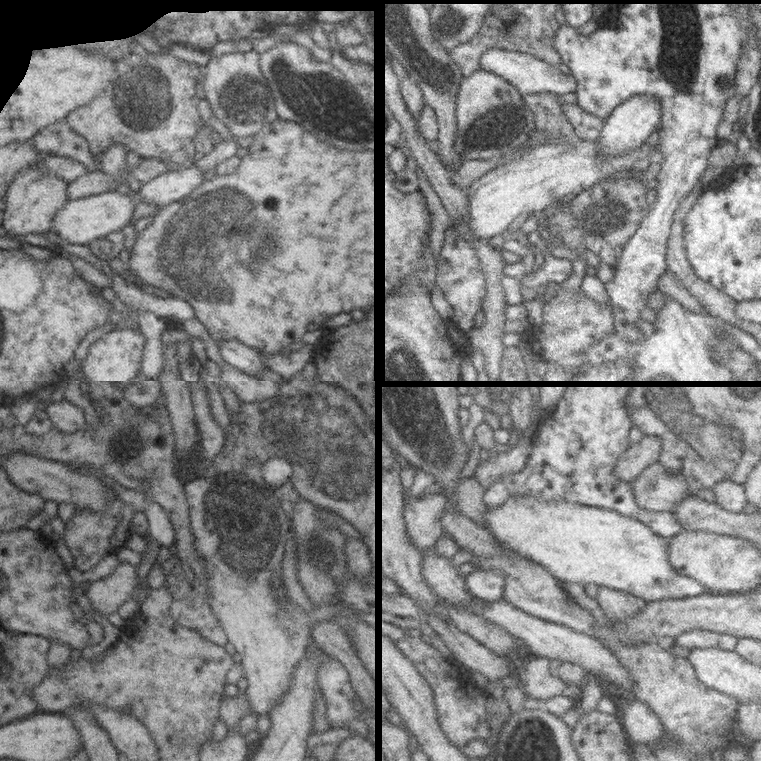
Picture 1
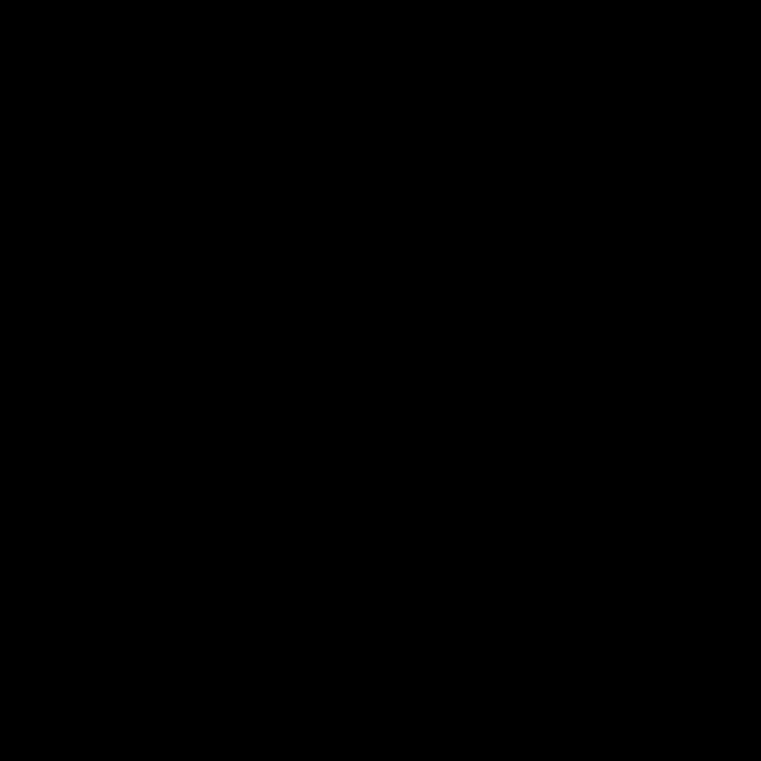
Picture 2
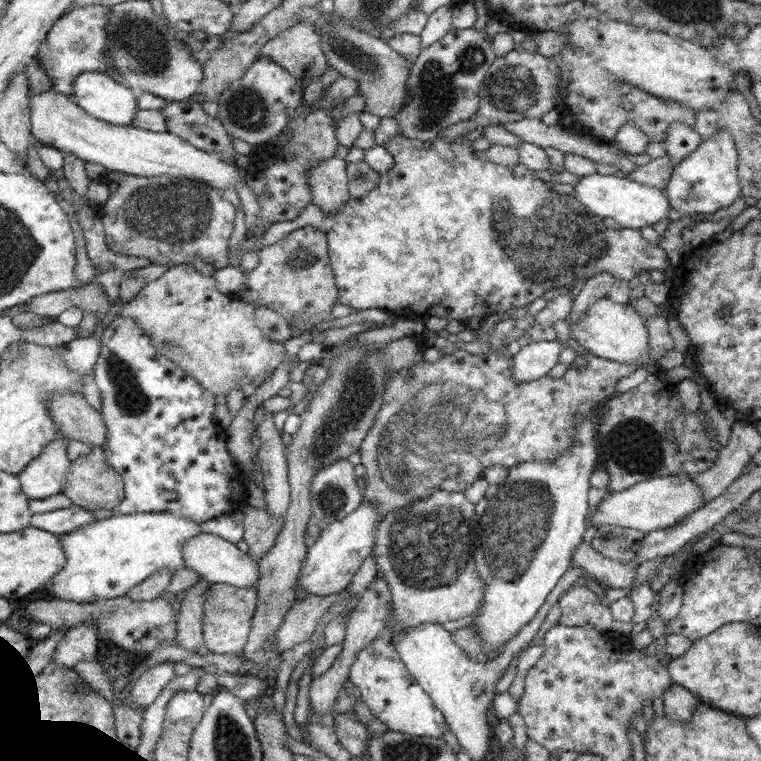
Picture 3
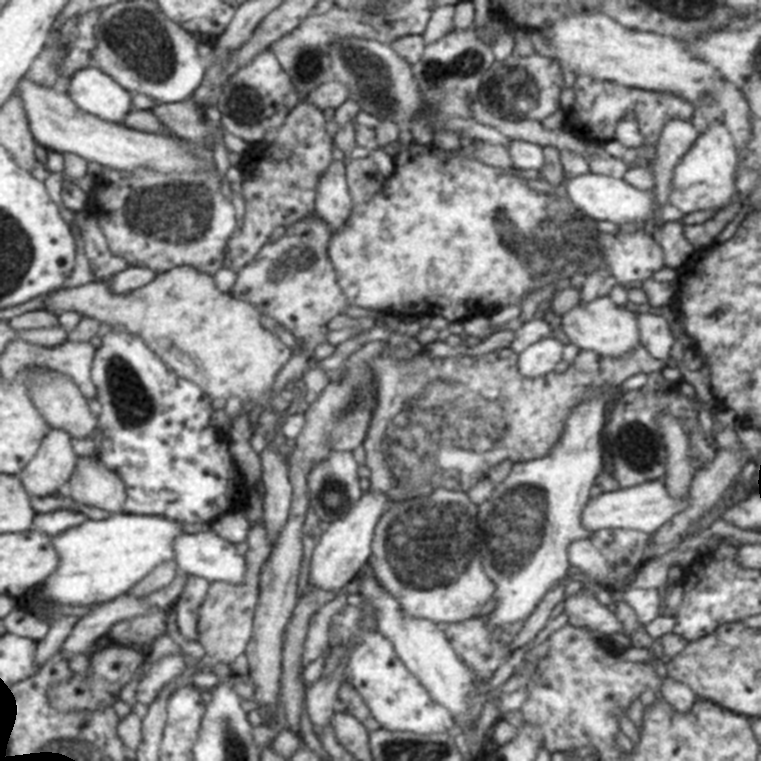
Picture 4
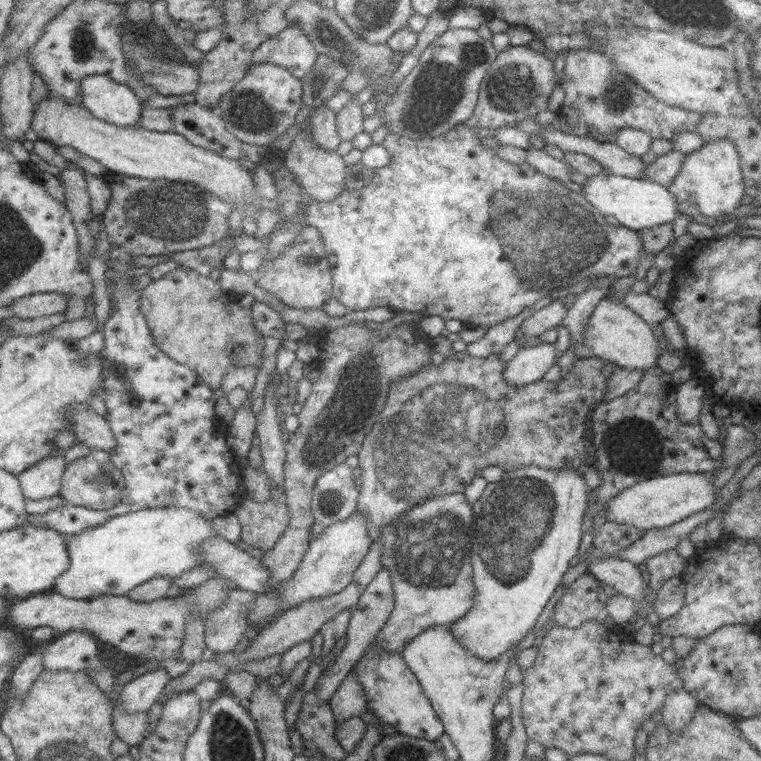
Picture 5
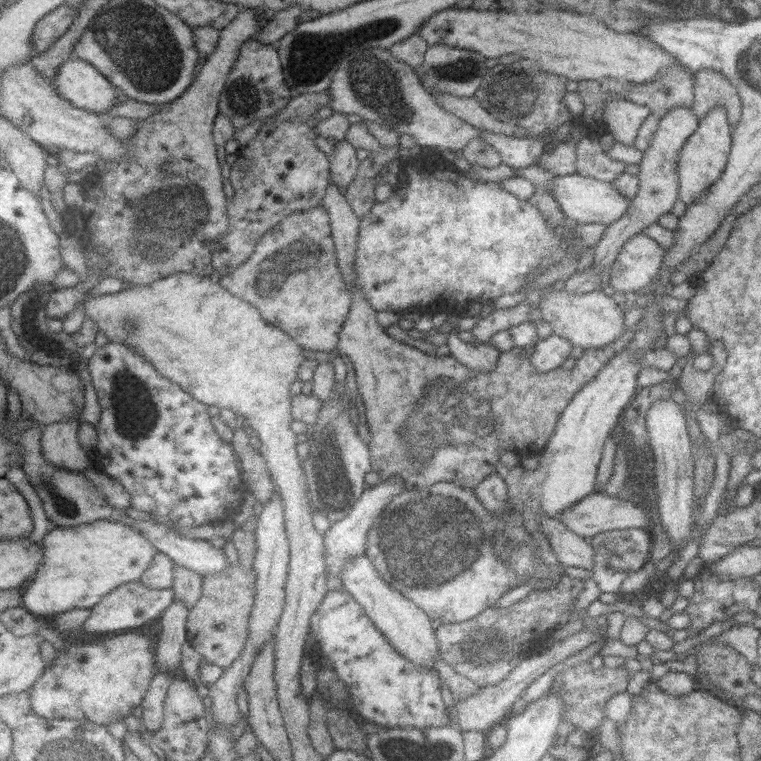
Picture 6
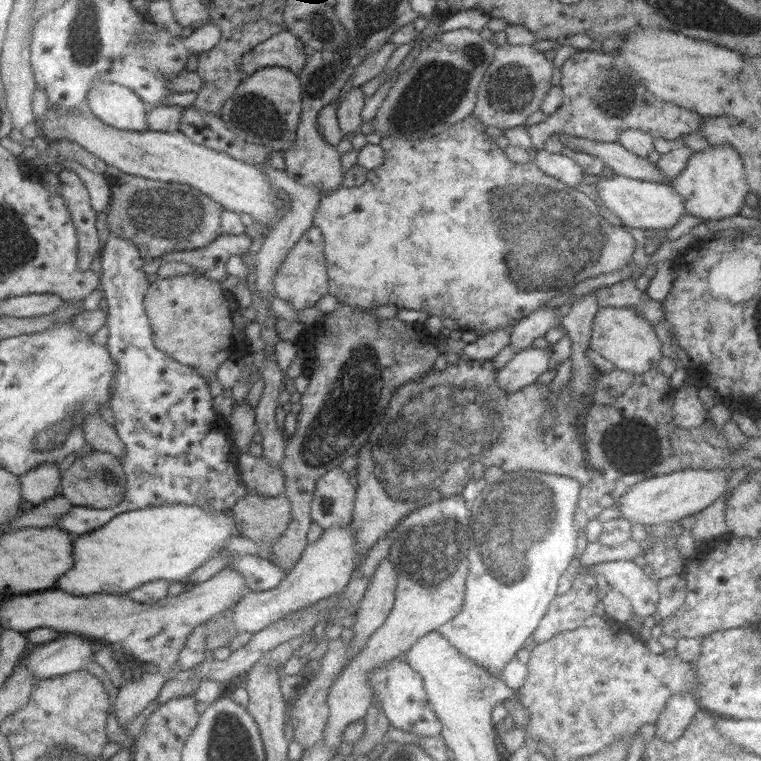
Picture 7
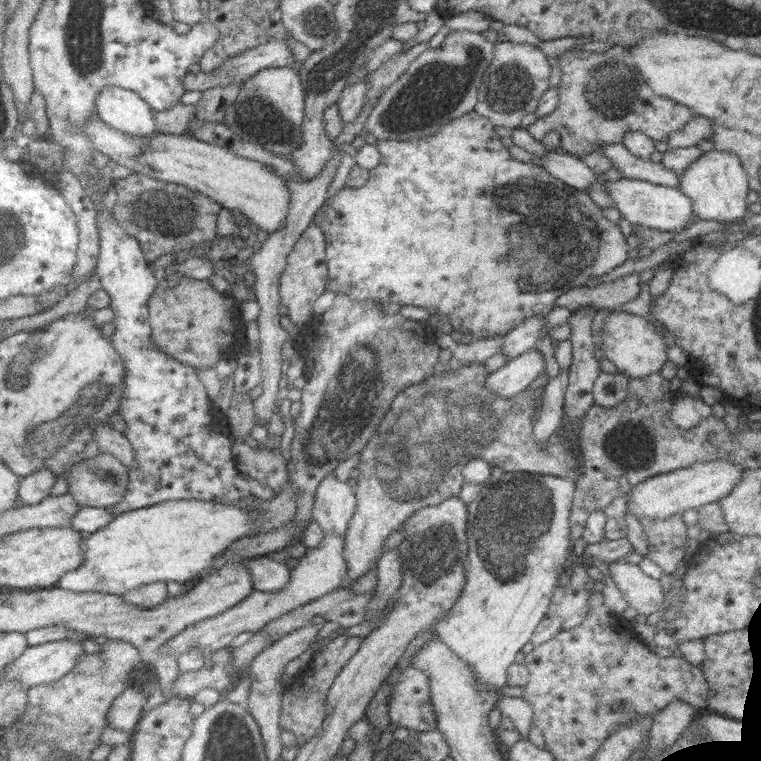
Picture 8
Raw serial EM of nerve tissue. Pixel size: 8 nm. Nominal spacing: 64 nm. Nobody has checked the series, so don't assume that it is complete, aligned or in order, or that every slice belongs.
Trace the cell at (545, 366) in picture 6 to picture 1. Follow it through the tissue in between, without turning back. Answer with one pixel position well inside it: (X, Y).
(250, 384)

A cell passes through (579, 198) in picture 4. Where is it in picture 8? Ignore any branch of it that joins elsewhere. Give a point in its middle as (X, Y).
(641, 203)

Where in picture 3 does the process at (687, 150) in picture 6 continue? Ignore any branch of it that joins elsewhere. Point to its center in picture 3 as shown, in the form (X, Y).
(706, 180)

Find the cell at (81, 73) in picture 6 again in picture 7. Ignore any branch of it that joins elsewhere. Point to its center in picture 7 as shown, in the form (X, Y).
(117, 106)

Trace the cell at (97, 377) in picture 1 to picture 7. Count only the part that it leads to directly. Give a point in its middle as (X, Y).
(619, 335)

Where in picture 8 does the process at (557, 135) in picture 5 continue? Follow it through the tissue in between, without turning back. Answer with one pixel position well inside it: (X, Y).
(643, 170)

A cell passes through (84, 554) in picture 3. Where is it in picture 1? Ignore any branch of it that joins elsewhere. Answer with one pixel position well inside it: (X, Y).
(577, 543)

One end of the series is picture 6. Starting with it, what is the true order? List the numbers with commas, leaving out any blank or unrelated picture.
6, 4, 3, 5, 7, 8, 1

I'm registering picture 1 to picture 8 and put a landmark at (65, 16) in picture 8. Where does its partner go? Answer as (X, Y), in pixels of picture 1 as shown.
(699, 20)

